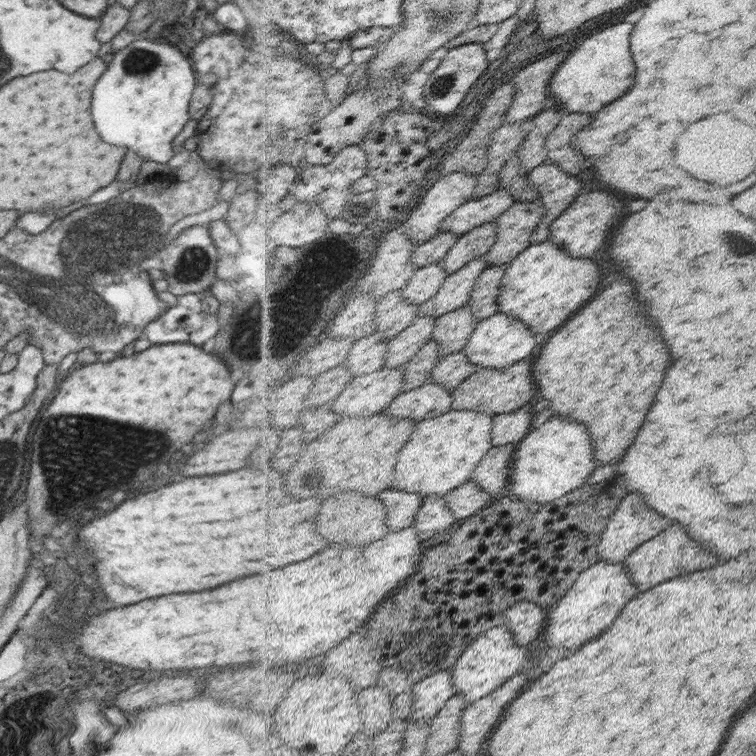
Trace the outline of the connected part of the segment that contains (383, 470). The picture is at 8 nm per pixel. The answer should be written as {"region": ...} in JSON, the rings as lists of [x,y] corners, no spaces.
{"region":[[[388,409],[376,416],[353,416],[342,419],[334,428],[312,442],[294,472],[288,474],[288,492],[292,496],[330,498],[336,492],[362,492],[364,496],[378,496],[393,486],[400,453],[410,442],[418,422],[413,418],[397,418]]]}

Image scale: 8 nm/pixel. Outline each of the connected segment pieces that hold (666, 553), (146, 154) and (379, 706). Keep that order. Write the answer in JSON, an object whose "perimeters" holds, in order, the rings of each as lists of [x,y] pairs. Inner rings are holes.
{"perimeters":[[[[678,522],[674,523],[666,532],[656,536],[655,539],[644,543],[627,562],[638,589],[640,592],[646,592],[672,578],[682,576],[682,574],[692,574],[692,572],[702,570],[696,566],[710,568],[716,564],[716,558],[712,558],[712,554],[706,554],[704,546],[694,542],[694,538],[688,534],[686,526],[682,526]],[[704,556],[710,556],[710,558],[704,558]]],[[[137,38],[126,48],[114,52],[114,58],[107,66],[102,78],[94,86],[92,96],[92,122],[98,134],[114,146],[124,146],[136,152],[143,160],[166,164],[175,154],[172,148],[174,138],[191,119],[190,101],[198,79],[190,58],[170,43],[156,39]]],[[[369,688],[360,694],[360,704],[366,721],[366,732],[370,736],[381,735],[391,726],[395,718],[394,698],[387,688]]]]}

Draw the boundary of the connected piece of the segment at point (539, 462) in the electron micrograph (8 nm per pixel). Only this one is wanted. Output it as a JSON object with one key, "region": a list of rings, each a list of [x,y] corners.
{"region":[[[551,417],[544,425],[530,431],[519,443],[514,454],[513,479],[507,492],[518,500],[528,501],[534,507],[560,500],[588,482],[597,468],[596,455],[591,428],[580,424],[579,420]]]}

